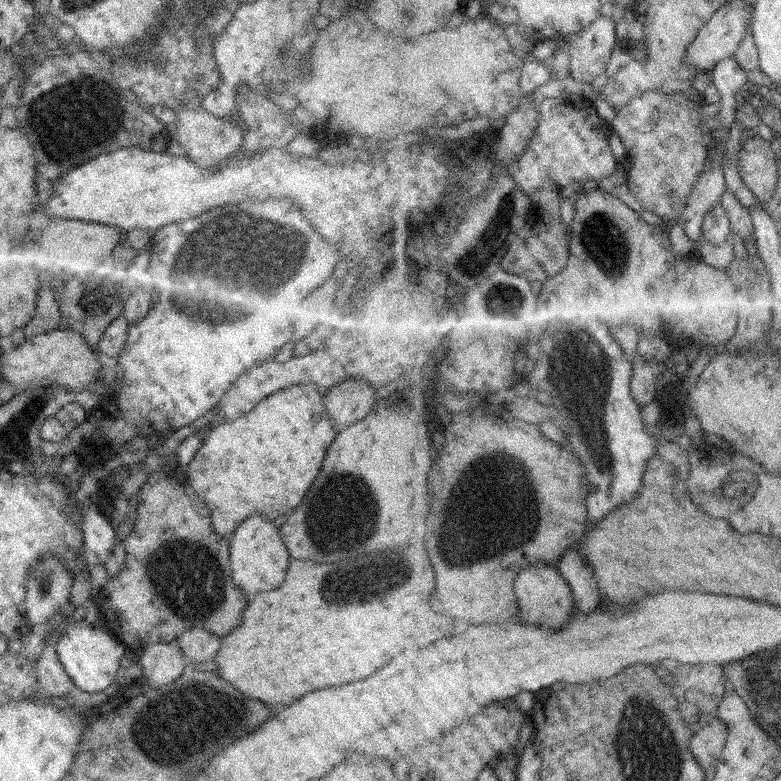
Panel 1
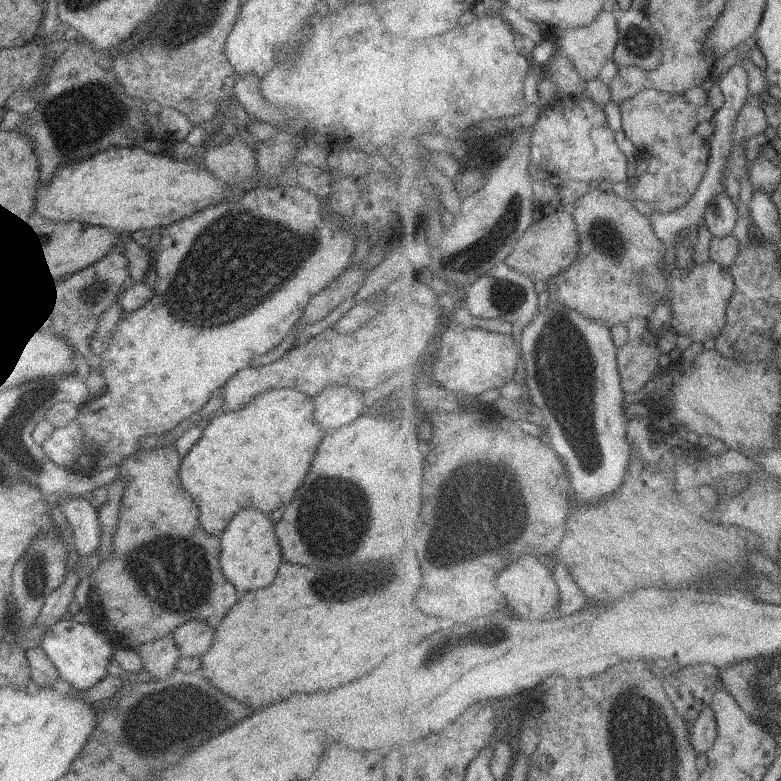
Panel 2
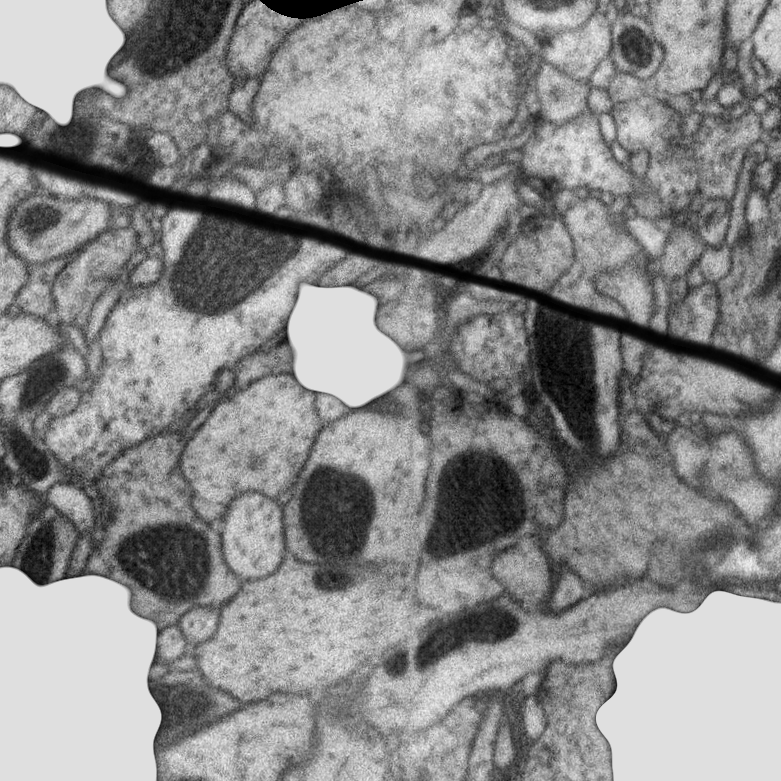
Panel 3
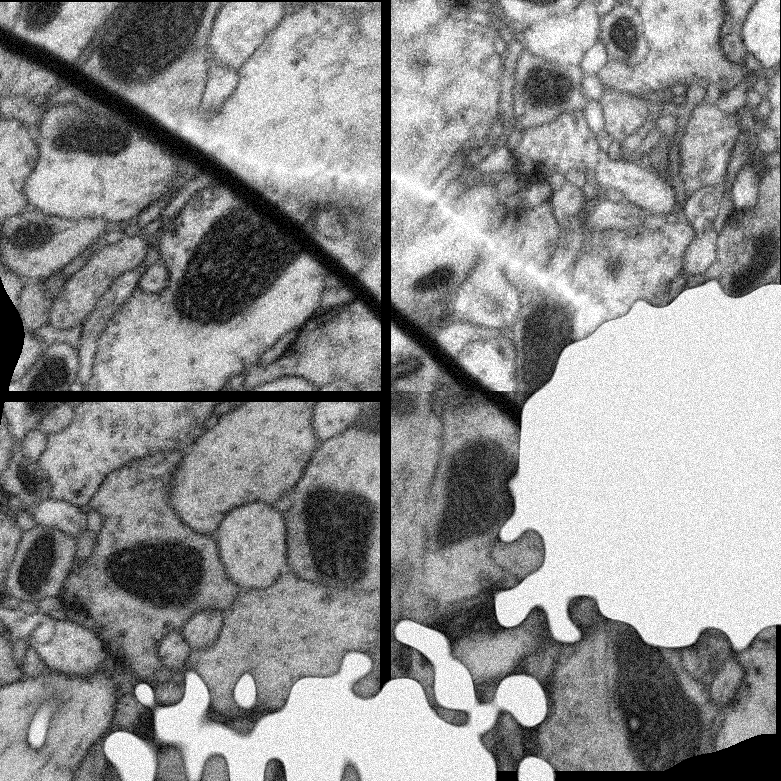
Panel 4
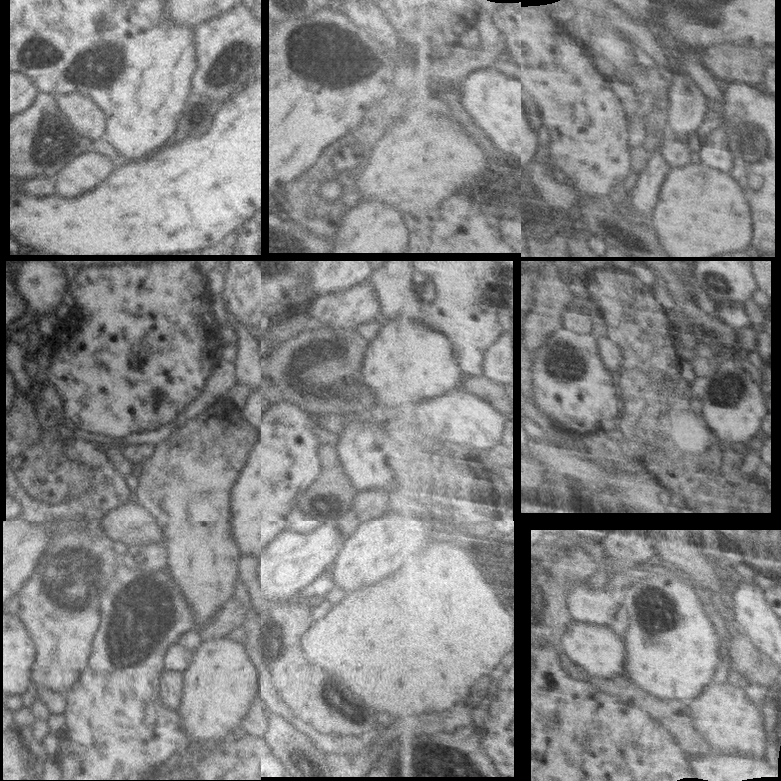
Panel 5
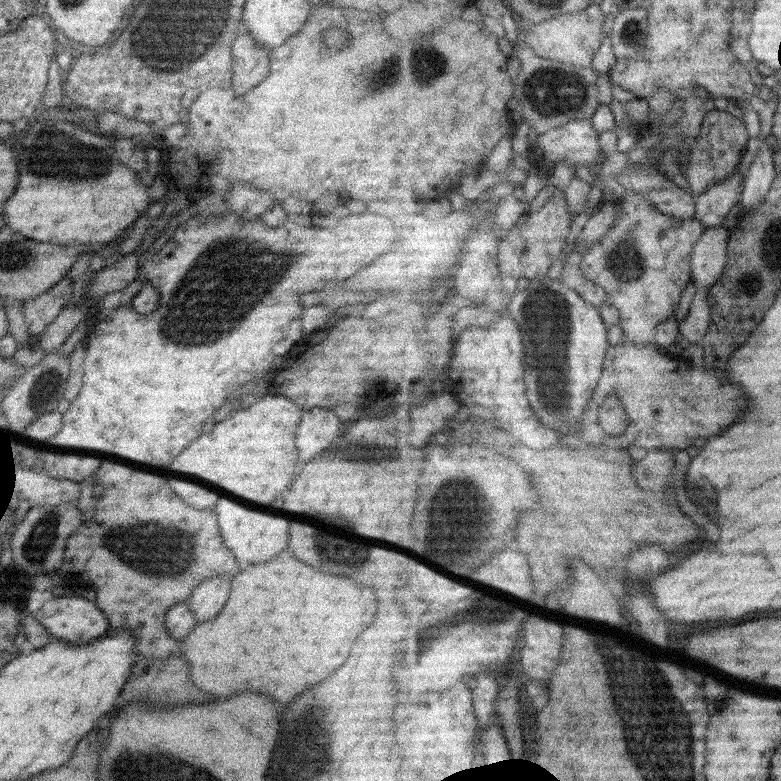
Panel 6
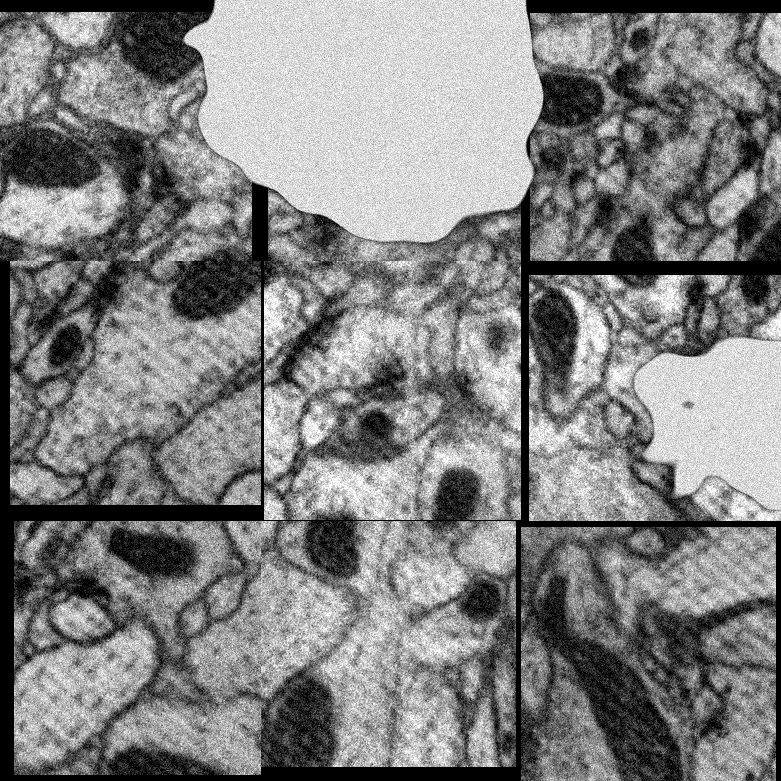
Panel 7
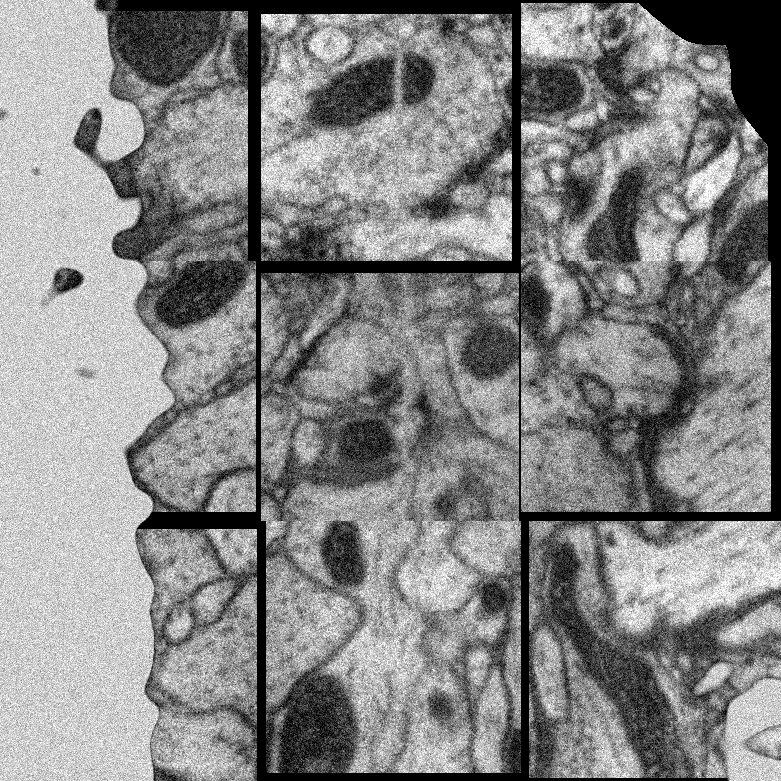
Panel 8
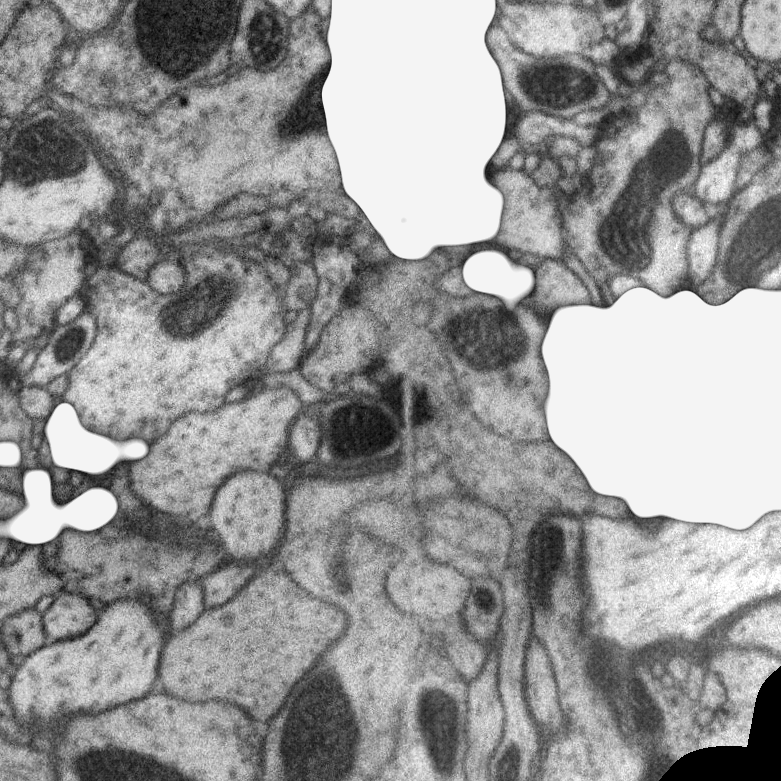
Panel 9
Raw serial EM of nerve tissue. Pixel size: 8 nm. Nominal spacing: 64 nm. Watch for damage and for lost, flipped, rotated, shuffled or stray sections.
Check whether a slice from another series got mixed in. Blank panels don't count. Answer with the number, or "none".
5

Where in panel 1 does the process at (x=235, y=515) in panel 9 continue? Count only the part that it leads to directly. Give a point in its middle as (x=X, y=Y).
(x=258, y=561)

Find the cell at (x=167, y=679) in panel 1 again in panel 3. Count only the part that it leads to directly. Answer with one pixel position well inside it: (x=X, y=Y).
(x=170, y=644)

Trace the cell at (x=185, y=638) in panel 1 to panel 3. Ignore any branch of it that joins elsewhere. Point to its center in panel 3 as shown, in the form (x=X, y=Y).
(x=198, y=626)

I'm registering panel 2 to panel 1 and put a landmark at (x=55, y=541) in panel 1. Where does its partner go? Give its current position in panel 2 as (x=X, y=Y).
(x=47, y=540)

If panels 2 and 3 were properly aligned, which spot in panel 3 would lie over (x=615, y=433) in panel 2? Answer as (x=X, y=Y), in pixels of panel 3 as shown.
(x=620, y=416)

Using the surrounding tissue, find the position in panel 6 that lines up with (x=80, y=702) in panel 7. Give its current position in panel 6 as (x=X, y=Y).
(x=70, y=696)

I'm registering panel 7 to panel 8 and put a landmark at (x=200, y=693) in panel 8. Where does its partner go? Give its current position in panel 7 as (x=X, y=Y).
(x=218, y=679)

